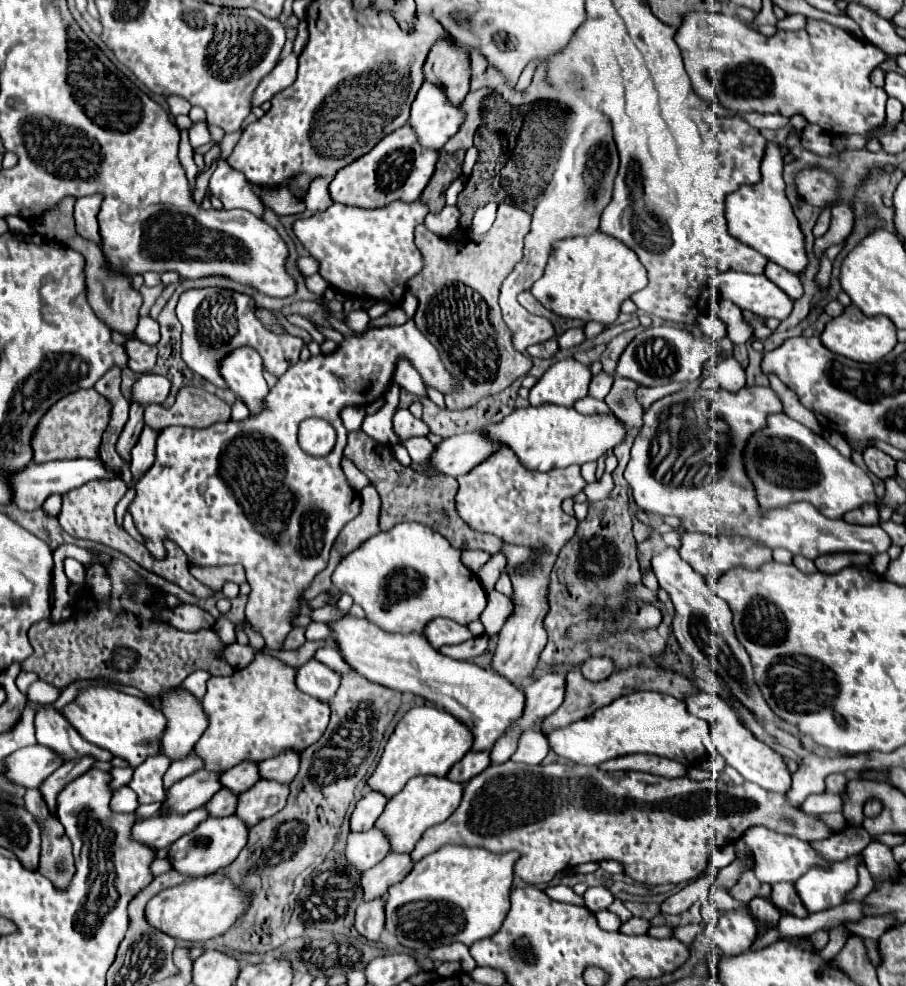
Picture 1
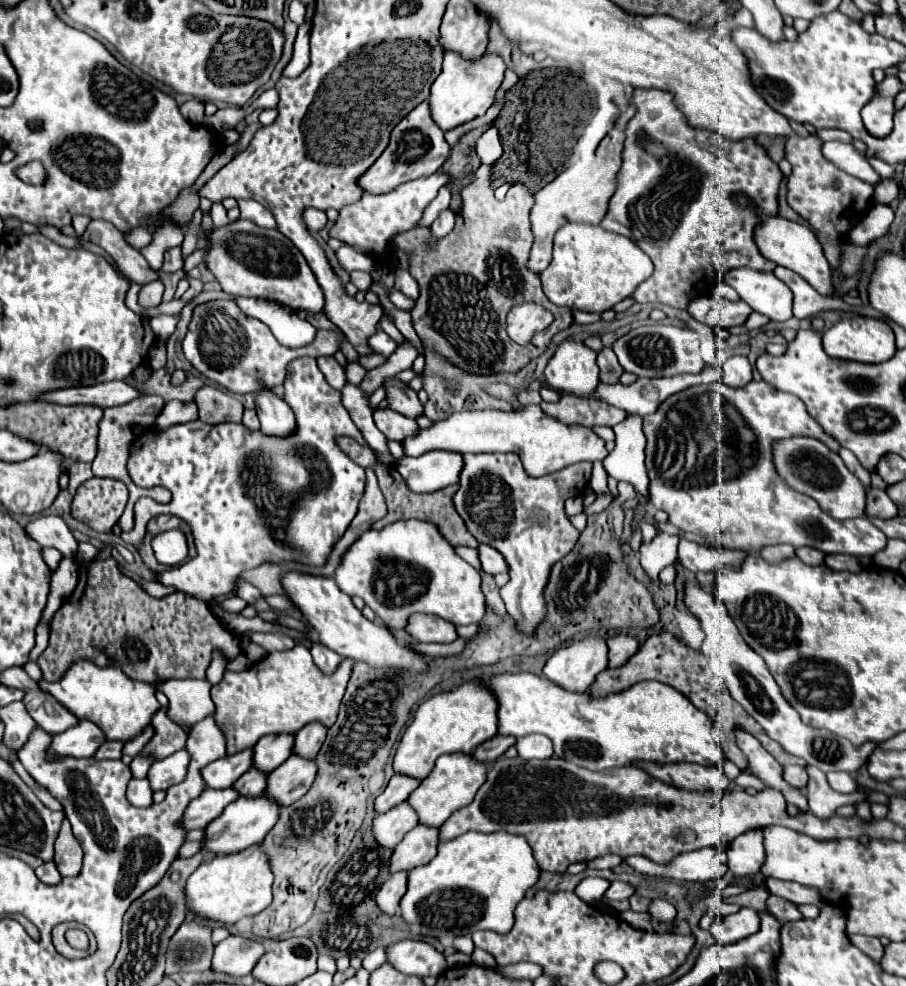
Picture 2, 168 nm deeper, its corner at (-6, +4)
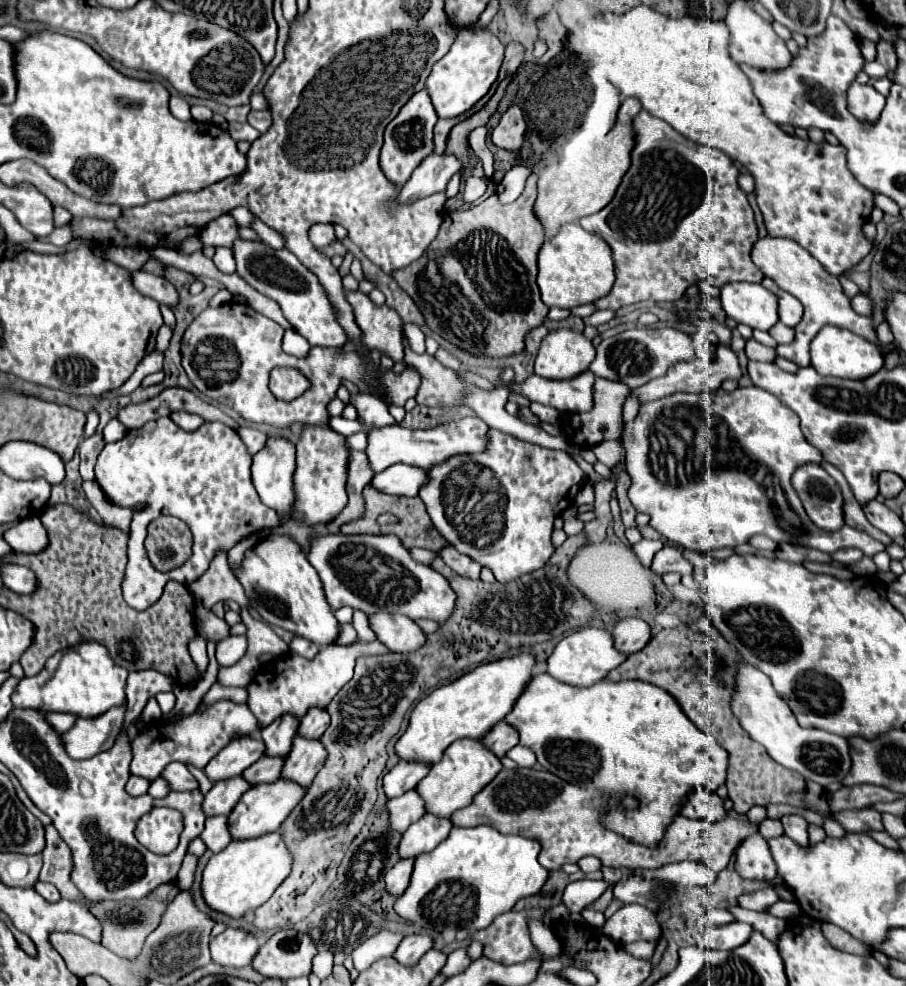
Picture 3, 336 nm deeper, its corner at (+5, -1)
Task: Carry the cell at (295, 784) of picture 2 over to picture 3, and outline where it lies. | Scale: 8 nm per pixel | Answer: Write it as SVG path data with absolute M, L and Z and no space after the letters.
M297 735L293 739L293 749L287 755L281 777L295 779L299 785L309 785L325 765L325 759L327 749L323 747L321 739L307 739L303 735Z

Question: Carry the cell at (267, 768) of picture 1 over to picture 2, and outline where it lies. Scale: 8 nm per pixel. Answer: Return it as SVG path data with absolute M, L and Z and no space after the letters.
M318 724L304 726L302 730L298 730L298 734L294 734L292 754L310 760L318 754L324 738L326 738L326 728L324 726L318 726Z

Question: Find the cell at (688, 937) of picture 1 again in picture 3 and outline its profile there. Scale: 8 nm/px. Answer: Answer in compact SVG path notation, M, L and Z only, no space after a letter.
M731 907L729 909L737 921L743 921L743 923L749 923L755 931L767 935L769 941L777 943L779 935L787 929L787 921L785 919L779 919L779 917L773 917L769 913L759 913L759 911L743 911L741 907Z

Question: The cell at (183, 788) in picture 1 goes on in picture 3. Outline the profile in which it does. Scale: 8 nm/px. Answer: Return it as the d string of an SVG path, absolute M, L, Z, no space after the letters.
M239 737L223 747L223 751L219 751L203 771L213 783L219 779L229 779L231 775L241 775L249 765L261 759L263 753L265 743L261 737Z

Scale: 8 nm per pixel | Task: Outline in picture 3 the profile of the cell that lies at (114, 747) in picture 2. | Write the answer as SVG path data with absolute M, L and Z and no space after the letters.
M147 669L143 671L133 671L127 677L127 717L125 717L125 727L141 715L145 703L149 697L155 697L159 691L171 691L173 689L173 679L155 671Z

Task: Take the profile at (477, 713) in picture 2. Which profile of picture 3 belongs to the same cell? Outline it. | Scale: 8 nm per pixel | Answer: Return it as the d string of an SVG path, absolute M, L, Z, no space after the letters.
M521 653L479 665L475 671L469 671L443 687L437 687L431 695L415 705L409 727L395 745L397 755L403 761L427 761L433 765L453 741L463 737L483 737L513 709L515 701L531 681L535 665L537 659L533 653Z

